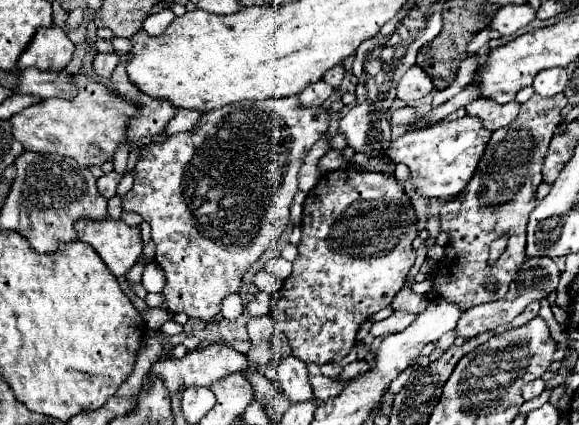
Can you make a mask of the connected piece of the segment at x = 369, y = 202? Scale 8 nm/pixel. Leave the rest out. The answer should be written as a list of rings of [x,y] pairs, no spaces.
[[[354,170],[326,172],[304,200],[298,258],[292,262],[294,270],[282,284],[276,300],[272,300],[272,320],[276,322],[276,330],[288,338],[292,354],[302,362],[340,362],[354,346],[360,324],[390,306],[394,294],[402,288],[416,260],[416,250],[412,248],[416,236],[416,210],[394,174]]]

